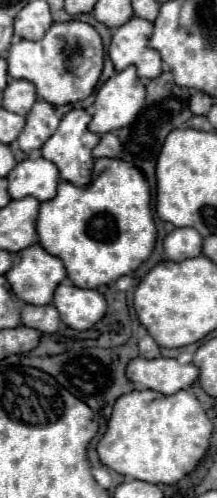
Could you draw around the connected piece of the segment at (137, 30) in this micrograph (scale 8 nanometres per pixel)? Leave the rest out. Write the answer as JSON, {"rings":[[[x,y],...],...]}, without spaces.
{"rings":[[[131,17],[125,25],[115,29],[109,45],[109,57],[117,71],[135,65],[139,77],[143,79],[155,79],[163,73],[159,53],[149,47],[151,33],[153,23],[141,17]]]}

